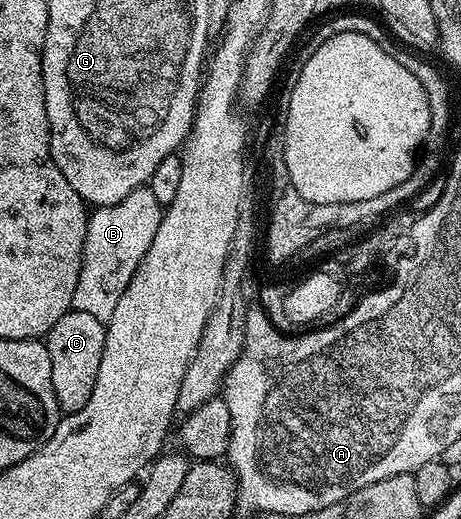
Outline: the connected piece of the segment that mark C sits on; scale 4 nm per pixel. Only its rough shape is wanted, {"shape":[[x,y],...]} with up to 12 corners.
{"shape":[[68,311],[47,332],[51,384],[63,415],[93,393],[107,329]]}

